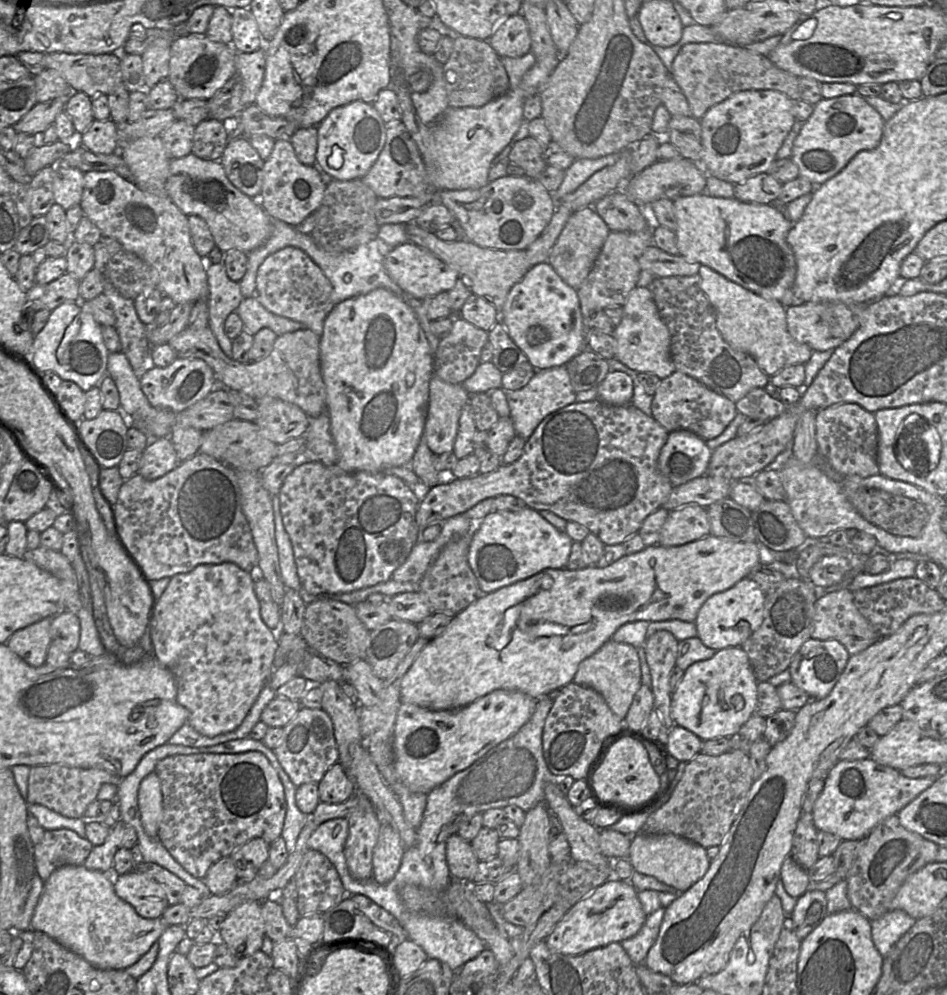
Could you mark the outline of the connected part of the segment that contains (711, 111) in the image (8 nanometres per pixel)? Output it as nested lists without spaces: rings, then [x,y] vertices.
[[[775,90],[737,92],[709,108],[700,119],[703,155],[699,165],[707,176],[714,176],[734,185],[760,173],[768,173],[795,121],[794,101],[784,93]]]

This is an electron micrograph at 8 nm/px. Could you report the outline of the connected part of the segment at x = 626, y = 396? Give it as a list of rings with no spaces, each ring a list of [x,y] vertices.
[[[609,371],[597,386],[598,399],[610,405],[627,405],[633,398],[633,382],[621,371]]]

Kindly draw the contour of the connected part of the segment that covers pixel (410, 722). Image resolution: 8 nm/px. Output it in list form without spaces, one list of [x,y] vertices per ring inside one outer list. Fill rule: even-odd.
[[[499,689],[457,710],[436,711],[402,703],[393,736],[399,778],[411,792],[427,795],[516,734],[532,716],[536,702],[537,699],[522,692]]]

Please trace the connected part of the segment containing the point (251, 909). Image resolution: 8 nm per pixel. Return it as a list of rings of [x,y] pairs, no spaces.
[[[248,901],[234,908],[225,916],[217,934],[217,940],[224,942],[238,958],[251,956],[261,950],[265,937],[261,902]]]

